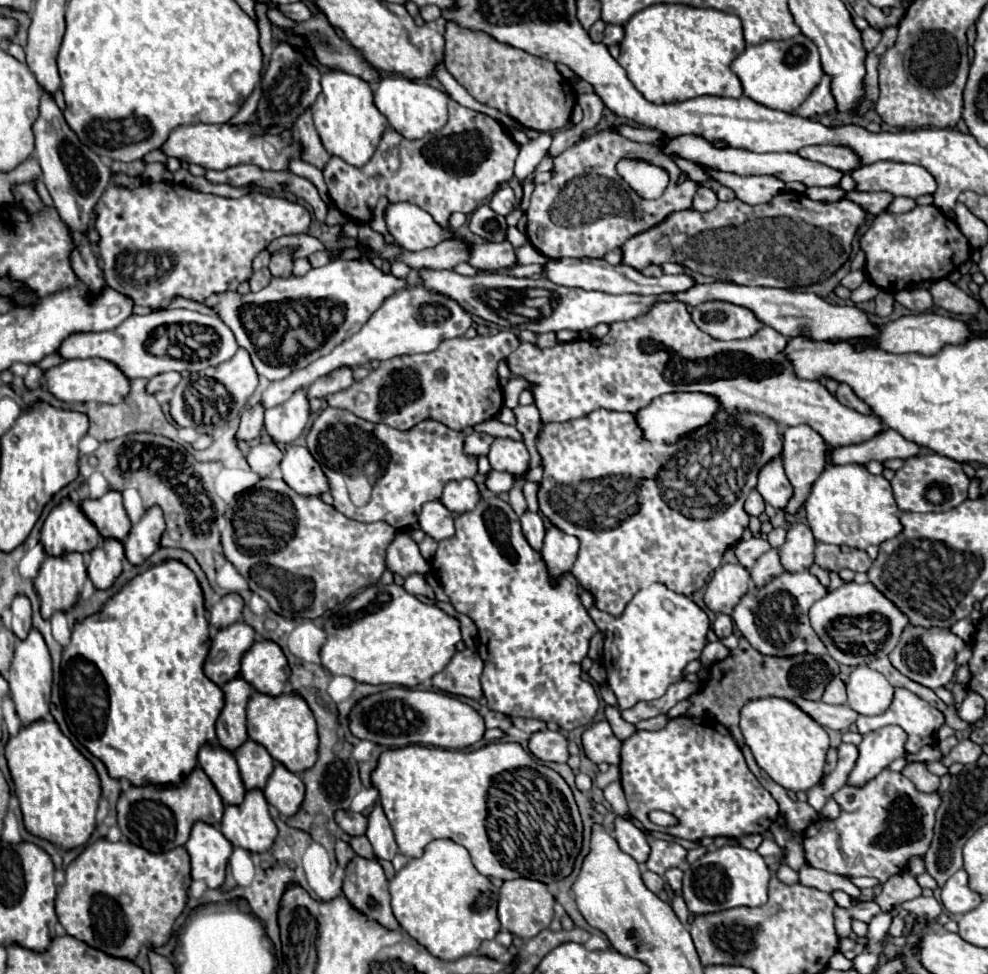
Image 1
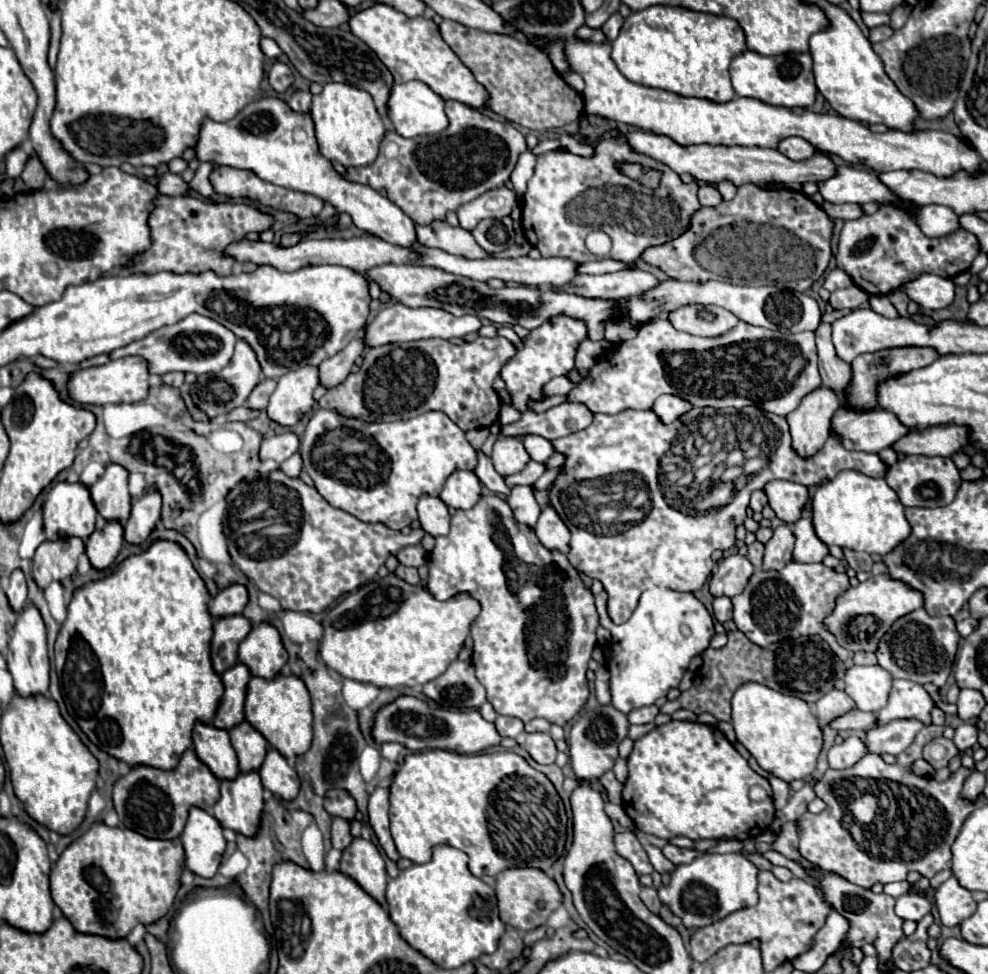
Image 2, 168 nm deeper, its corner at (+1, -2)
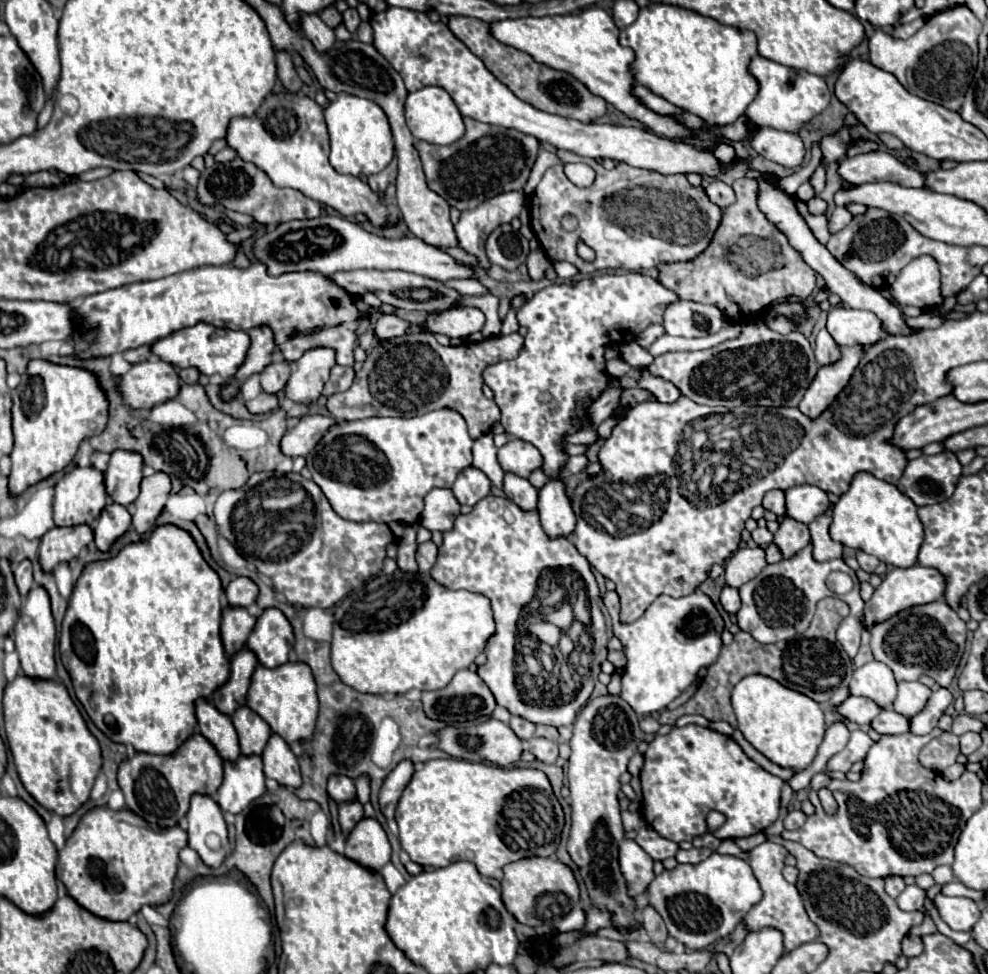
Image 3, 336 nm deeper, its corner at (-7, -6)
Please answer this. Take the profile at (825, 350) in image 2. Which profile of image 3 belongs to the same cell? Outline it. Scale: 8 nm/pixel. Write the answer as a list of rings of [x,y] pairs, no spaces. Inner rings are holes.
[[[821,329],[817,333],[817,337],[813,339],[813,345],[815,345],[815,359],[819,365],[829,365],[829,363],[839,359],[837,343],[831,339],[827,329]]]

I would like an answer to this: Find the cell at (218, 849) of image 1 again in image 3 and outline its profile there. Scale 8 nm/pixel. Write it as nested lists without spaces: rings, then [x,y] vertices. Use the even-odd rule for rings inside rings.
[[[201,793],[191,797],[191,807],[187,811],[187,835],[187,845],[199,853],[205,865],[215,869],[223,863],[229,839],[223,811],[213,797]]]

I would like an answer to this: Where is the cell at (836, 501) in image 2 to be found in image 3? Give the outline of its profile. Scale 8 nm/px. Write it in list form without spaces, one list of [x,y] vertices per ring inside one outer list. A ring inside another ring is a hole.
[[[857,473],[849,491],[843,493],[833,507],[831,537],[847,547],[875,555],[887,565],[913,567],[923,543],[923,523],[917,517],[917,505],[895,485],[871,473]]]

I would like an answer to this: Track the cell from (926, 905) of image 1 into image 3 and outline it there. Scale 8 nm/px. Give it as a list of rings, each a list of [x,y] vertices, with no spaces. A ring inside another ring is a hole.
[[[907,885],[903,893],[899,893],[899,897],[895,899],[899,909],[903,911],[915,911],[923,907],[923,899],[925,899],[925,891],[919,889],[917,885]]]

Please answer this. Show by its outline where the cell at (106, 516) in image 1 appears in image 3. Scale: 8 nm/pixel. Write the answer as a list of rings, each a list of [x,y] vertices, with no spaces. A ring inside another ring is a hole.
[[[113,451],[105,469],[105,485],[111,501],[131,505],[139,495],[143,457],[135,451]]]

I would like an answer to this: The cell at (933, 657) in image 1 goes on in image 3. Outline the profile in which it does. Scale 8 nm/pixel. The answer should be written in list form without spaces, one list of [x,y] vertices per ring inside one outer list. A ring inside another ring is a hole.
[[[945,599],[909,607],[907,611],[899,611],[899,615],[893,615],[891,619],[871,627],[873,657],[885,663],[895,673],[897,681],[917,681],[921,675],[929,675],[941,687],[949,687],[951,679],[955,677],[965,649],[965,639],[967,625],[947,605]]]

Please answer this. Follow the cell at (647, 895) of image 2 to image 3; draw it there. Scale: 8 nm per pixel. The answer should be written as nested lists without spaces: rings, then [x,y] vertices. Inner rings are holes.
[[[649,905],[643,909],[643,929],[647,931],[651,943],[657,945],[657,947],[661,947],[665,943],[665,939],[669,937],[661,915],[653,907],[649,907]]]

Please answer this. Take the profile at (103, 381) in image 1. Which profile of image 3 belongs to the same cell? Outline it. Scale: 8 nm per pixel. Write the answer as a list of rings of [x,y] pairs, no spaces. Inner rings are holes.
[[[149,359],[119,377],[119,391],[131,409],[153,409],[179,393],[181,381],[171,363]]]

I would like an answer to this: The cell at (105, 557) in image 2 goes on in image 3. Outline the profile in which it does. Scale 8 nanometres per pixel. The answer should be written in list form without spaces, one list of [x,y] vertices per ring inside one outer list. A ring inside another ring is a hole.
[[[109,503],[101,511],[97,525],[93,527],[97,549],[107,551],[113,545],[113,541],[117,537],[121,537],[129,527],[131,527],[131,515],[129,515],[127,507],[119,505],[119,503]]]

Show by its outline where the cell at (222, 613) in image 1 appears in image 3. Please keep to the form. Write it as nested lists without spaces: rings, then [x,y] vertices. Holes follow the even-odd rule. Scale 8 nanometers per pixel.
[[[237,577],[237,579],[233,579],[233,581],[227,585],[225,595],[227,595],[229,605],[249,607],[249,605],[255,603],[255,599],[257,599],[259,587],[257,587],[249,577]]]

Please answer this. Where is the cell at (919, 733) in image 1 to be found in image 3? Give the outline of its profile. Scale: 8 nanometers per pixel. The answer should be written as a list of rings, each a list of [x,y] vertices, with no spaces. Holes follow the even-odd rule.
[[[901,681],[899,683],[899,693],[895,697],[895,711],[905,715],[905,717],[915,717],[927,703],[927,699],[931,697],[931,689],[919,681],[913,681],[913,683],[907,683],[907,681]]]

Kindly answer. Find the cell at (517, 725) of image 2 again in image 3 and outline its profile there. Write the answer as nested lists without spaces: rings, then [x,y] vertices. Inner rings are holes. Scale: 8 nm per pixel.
[[[511,717],[509,727],[511,727],[511,729],[515,731],[515,735],[517,735],[519,739],[523,739],[523,741],[531,739],[533,733],[535,733],[535,725],[533,725],[531,721],[527,721],[527,719],[521,719],[521,717]]]

